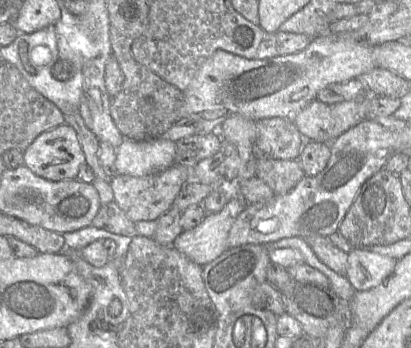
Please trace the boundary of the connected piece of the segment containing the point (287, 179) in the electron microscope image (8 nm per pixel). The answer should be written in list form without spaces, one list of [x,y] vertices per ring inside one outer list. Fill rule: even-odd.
[[[257,158],[256,176],[264,181],[275,195],[284,195],[297,185],[305,173],[296,159]]]

